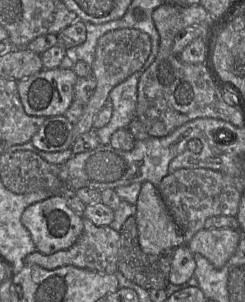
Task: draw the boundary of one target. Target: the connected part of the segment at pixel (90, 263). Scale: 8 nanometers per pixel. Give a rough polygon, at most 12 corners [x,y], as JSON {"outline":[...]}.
{"outline":[[83,217],[70,248],[36,250],[24,264],[116,274],[120,233]]}

